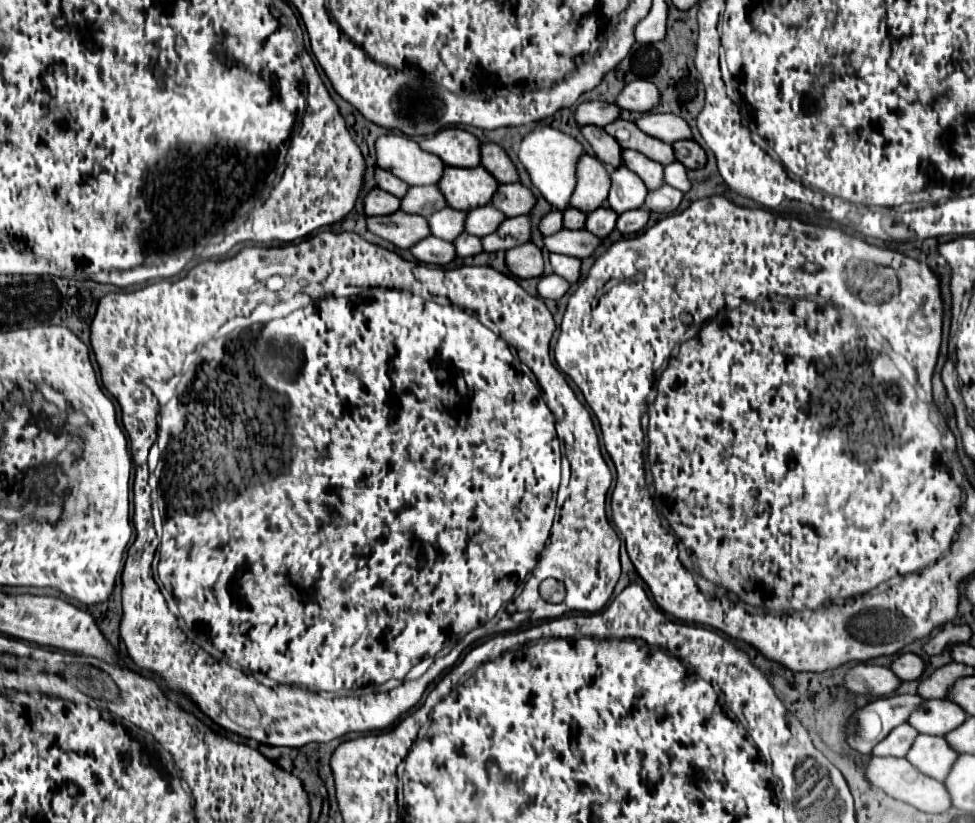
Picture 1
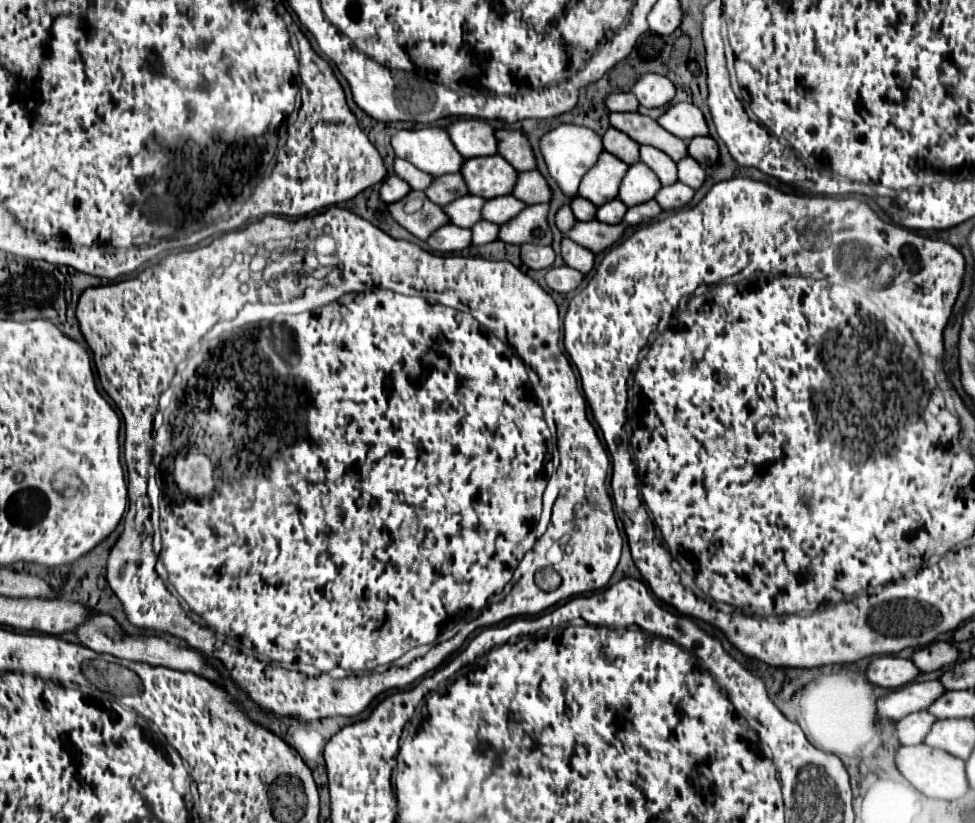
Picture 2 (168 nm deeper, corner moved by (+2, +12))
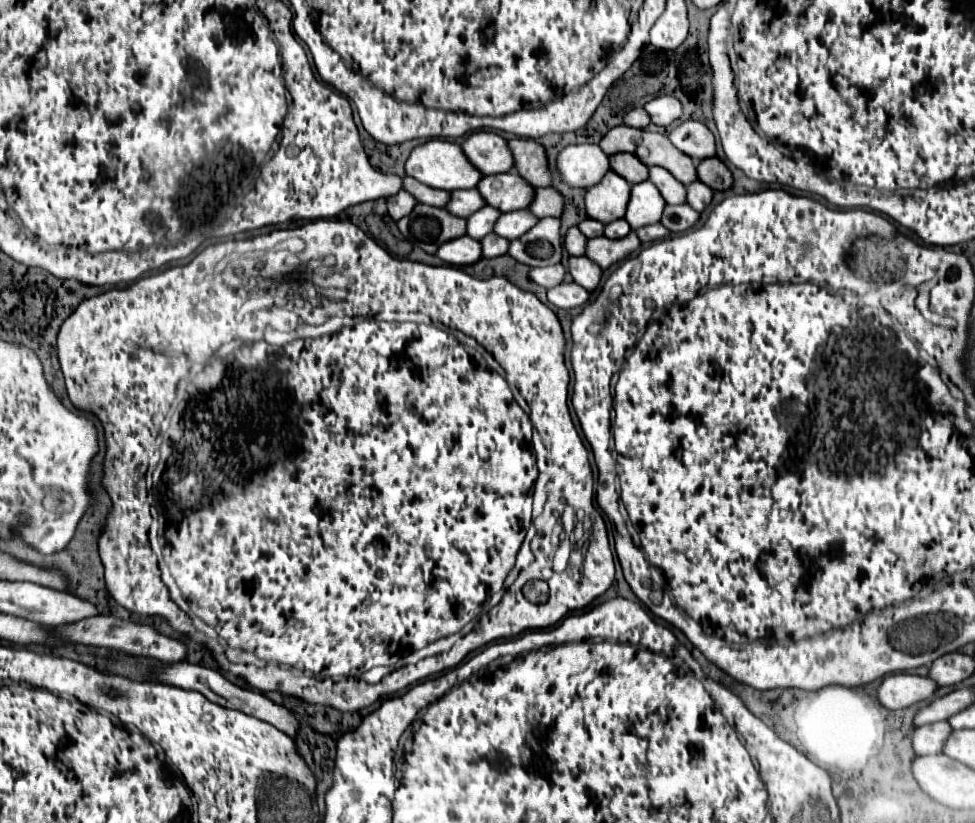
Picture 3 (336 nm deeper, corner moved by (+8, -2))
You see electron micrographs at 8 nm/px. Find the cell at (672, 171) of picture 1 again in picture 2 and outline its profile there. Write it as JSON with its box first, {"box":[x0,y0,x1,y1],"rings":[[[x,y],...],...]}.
{"box":[677,157,705,189],"rings":[[[683,157],[677,161],[677,173],[679,173],[679,181],[693,187],[693,189],[699,189],[705,181],[703,167],[691,157]]]}

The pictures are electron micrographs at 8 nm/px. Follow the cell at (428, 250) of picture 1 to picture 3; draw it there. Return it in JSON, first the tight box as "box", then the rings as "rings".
{"box":[437,235,481,265],"rings":[[[463,235],[443,243],[437,257],[451,265],[471,265],[481,259],[481,243],[477,239],[469,239],[469,235]]]}

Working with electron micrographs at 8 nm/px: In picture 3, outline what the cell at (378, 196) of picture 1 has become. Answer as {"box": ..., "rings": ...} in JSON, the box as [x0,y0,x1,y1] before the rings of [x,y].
{"box":[387,191,417,221],"rings":[[[399,191],[399,195],[393,195],[387,199],[387,209],[389,215],[399,221],[405,215],[409,215],[409,211],[413,211],[413,207],[417,205],[417,199],[413,199],[413,195],[409,195],[407,191]]]}

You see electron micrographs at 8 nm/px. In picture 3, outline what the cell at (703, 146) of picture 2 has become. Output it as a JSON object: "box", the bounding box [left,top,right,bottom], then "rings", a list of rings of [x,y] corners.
{"box":[697,157,733,191],"rings":[[[711,157],[711,159],[701,161],[699,167],[697,167],[697,173],[699,173],[699,179],[705,185],[709,185],[713,191],[727,191],[733,185],[731,171],[717,157]]]}

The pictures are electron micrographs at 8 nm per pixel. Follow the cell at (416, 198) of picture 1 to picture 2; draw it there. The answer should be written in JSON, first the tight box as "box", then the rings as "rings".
{"box":[423,173,467,207],"rings":[[[451,173],[451,175],[433,177],[433,183],[423,193],[427,195],[429,201],[443,207],[443,205],[455,201],[457,197],[463,197],[467,193],[467,187],[459,173]]]}

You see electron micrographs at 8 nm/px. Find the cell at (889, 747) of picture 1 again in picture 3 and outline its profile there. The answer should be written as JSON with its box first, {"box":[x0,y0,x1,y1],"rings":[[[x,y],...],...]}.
{"box":[913,721,951,755],"rings":[[[947,721],[941,723],[931,723],[931,725],[923,725],[917,727],[913,733],[913,749],[917,755],[933,755],[933,753],[941,753],[945,739],[951,735],[951,727]]]}

